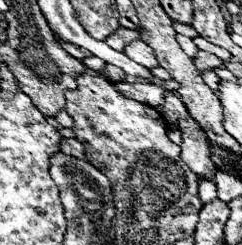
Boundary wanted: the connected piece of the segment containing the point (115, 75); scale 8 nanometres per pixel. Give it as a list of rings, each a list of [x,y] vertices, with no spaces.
[[[105,65],[101,71],[97,71],[99,75],[103,75],[105,79],[109,79],[111,83],[119,83],[119,81],[125,81],[125,73],[113,65]]]

